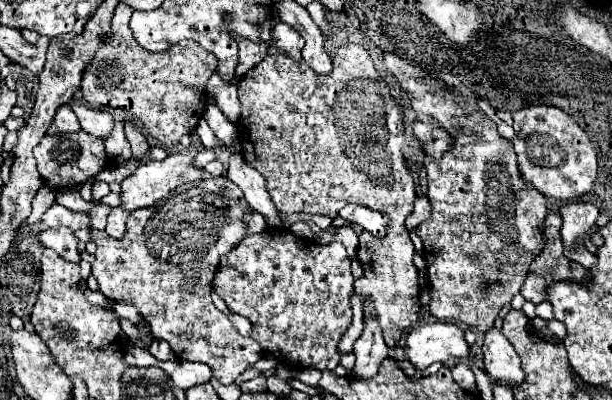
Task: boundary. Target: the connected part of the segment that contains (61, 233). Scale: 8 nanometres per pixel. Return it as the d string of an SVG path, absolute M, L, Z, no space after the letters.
M65 227L45 229L43 233L39 233L39 241L41 241L43 247L53 249L57 255L61 255L69 263L79 263L81 261L81 253L77 249L77 239L75 239L73 231L65 229Z

